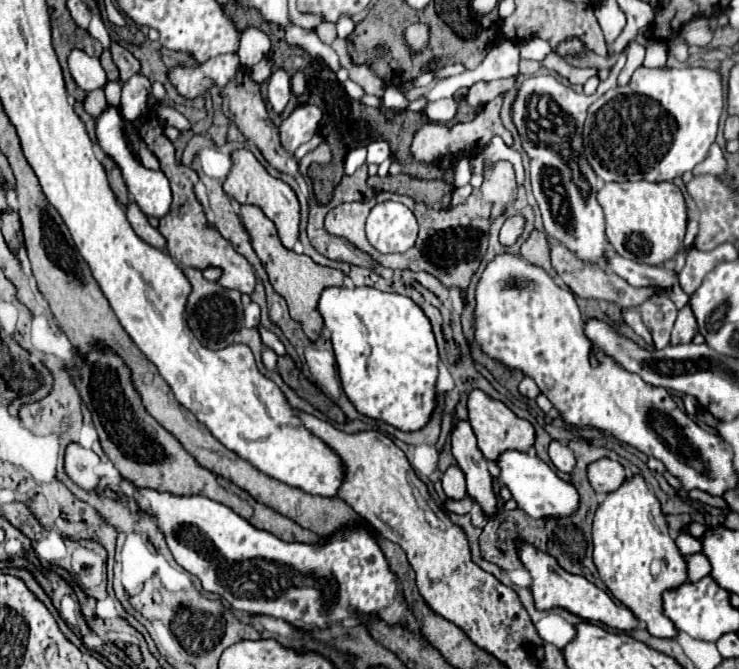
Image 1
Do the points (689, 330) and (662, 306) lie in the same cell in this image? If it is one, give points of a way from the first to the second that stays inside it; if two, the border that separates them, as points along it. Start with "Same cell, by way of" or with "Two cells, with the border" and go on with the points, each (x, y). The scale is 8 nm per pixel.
Two cells, with the border (670, 344), (669, 341), (671, 331), (673, 330), (673, 325), (677, 320), (678, 310)

